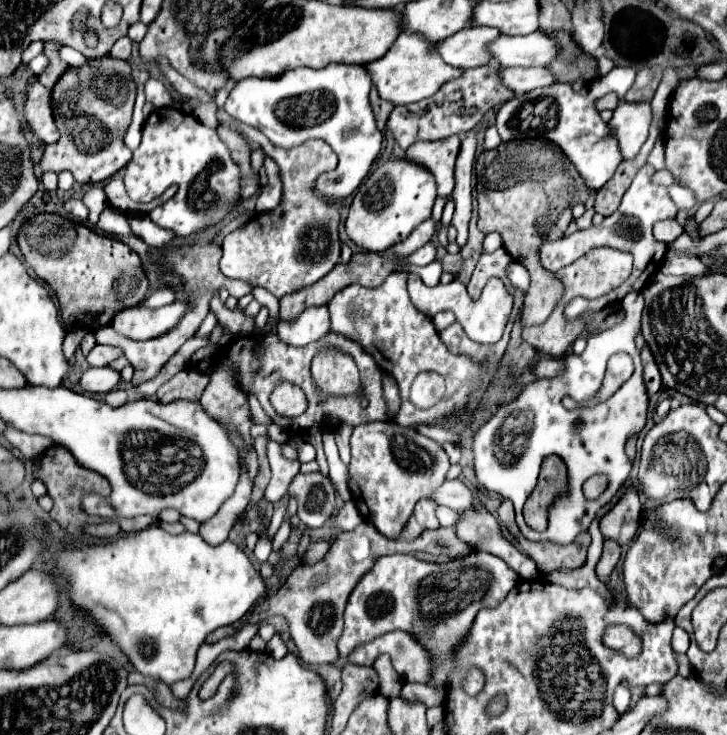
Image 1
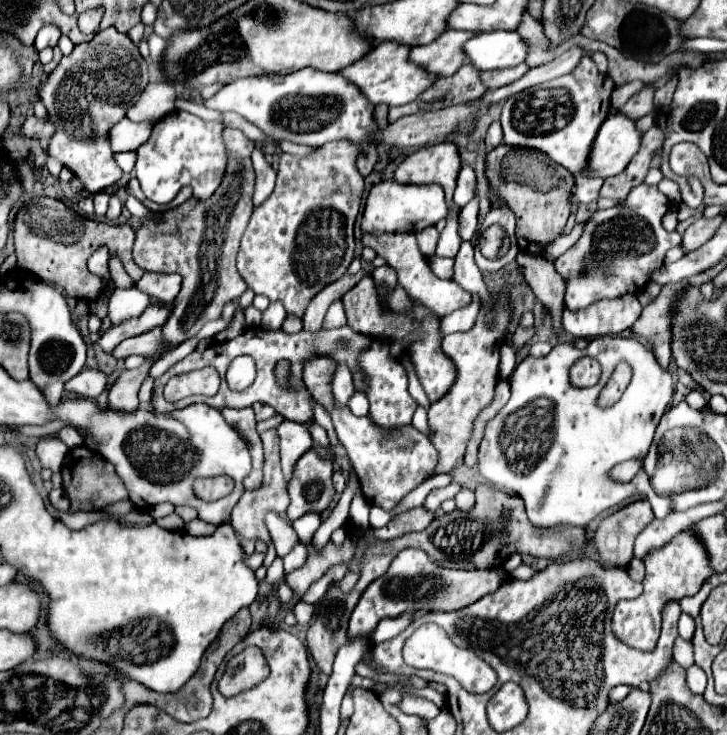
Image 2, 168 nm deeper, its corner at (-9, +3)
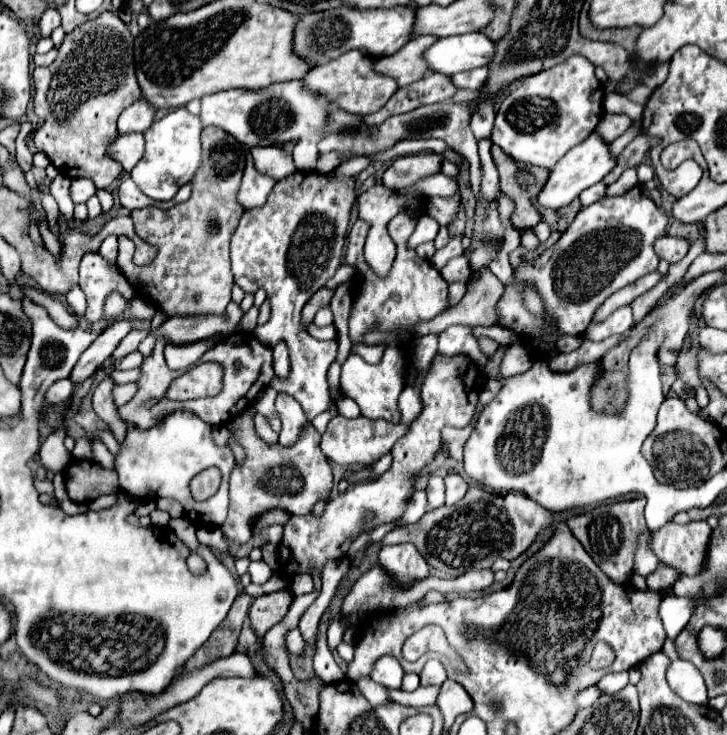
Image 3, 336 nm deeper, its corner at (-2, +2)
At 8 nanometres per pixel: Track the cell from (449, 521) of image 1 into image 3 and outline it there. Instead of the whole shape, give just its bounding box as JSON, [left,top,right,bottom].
[427,476,445,508]

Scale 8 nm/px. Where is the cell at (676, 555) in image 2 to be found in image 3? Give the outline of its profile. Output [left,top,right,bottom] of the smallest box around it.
[645,564,683,592]

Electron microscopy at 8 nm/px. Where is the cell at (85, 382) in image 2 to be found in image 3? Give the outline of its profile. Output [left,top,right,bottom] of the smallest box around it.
[47,378,73,404]

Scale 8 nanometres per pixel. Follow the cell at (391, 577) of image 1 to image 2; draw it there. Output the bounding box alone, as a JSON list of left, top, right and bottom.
[348,549,502,635]

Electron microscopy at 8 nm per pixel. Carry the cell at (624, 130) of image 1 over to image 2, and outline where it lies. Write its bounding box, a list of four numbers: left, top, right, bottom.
[584,113,642,179]

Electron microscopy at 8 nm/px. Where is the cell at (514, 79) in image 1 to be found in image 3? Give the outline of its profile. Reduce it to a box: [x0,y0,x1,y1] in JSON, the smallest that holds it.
[451,68,489,92]

